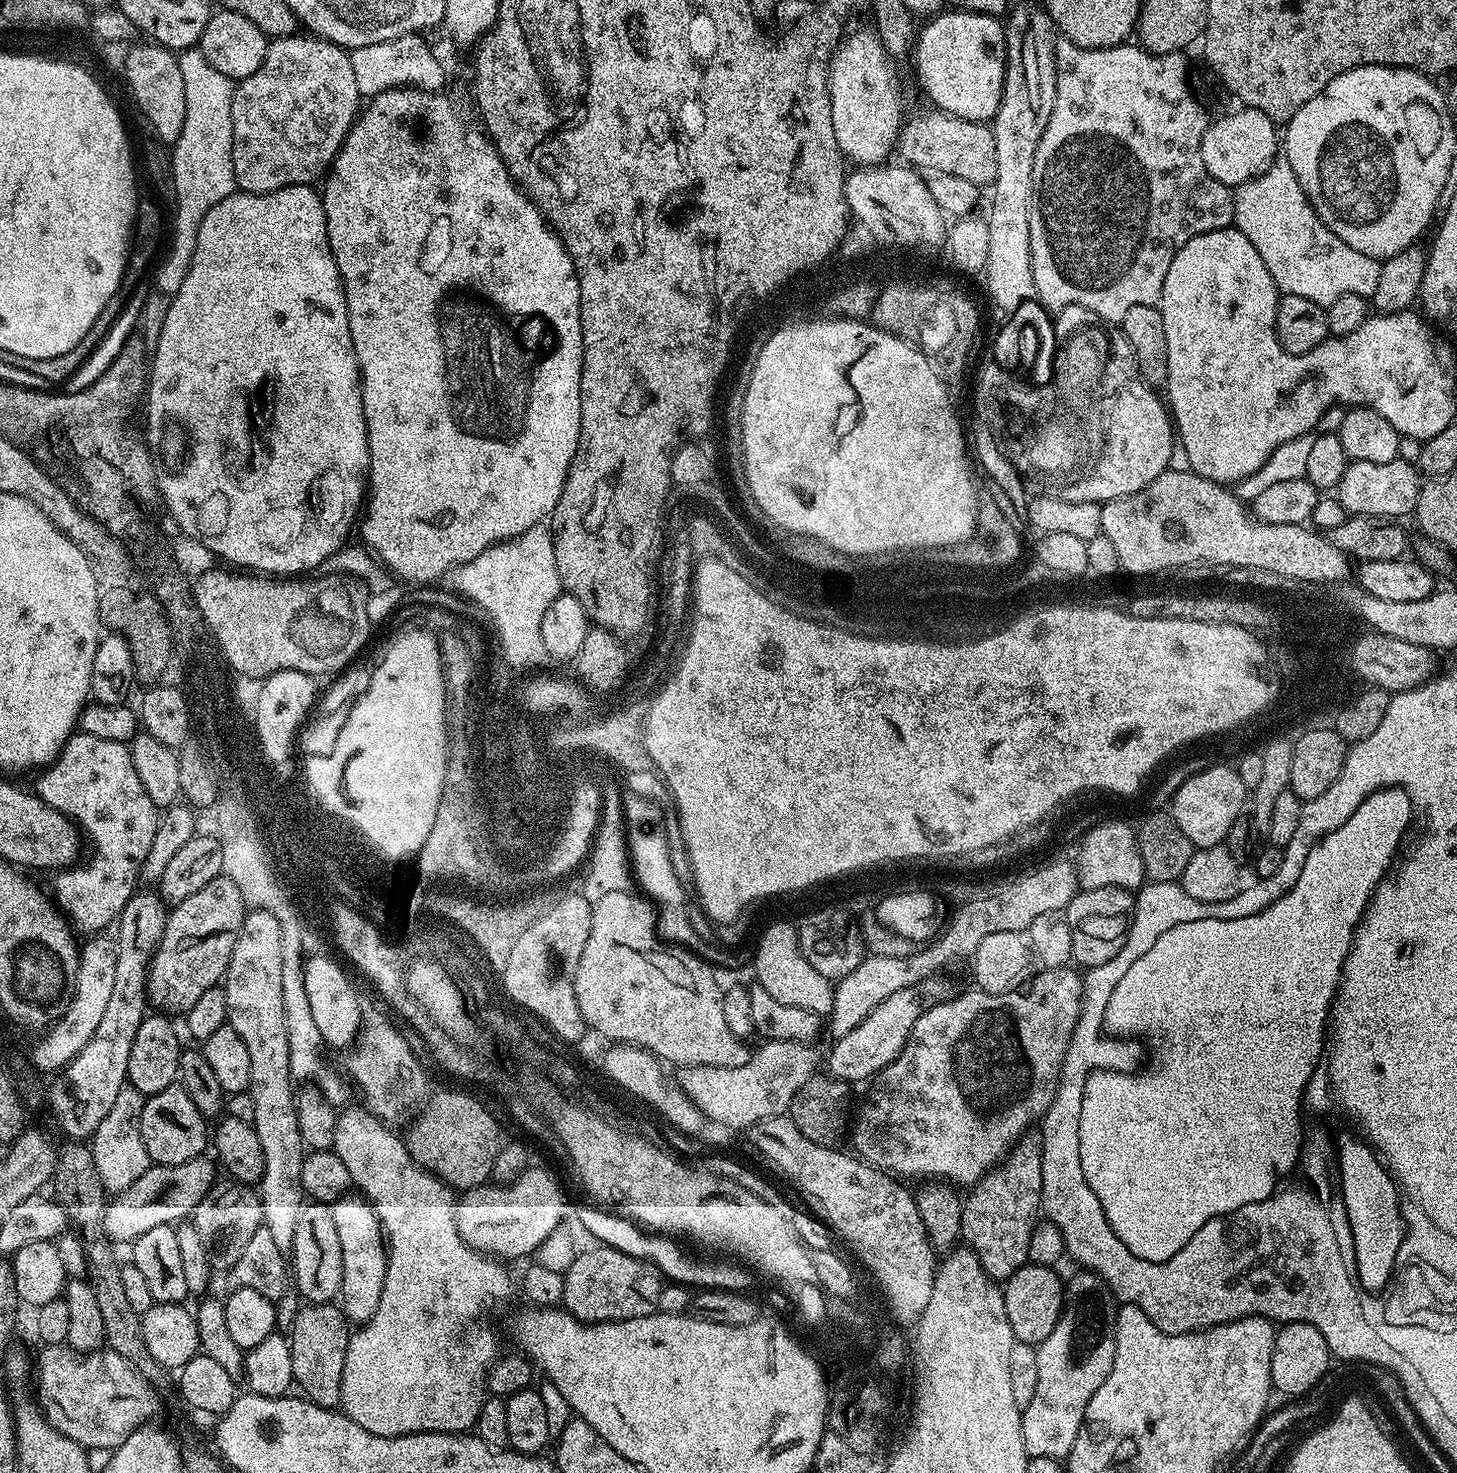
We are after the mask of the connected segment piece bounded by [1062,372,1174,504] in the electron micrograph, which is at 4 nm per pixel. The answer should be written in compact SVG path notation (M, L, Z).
M1140 372L1134 374L1132 378L1124 378L1122 386L1116 386L1112 380L1112 392L1116 392L1116 408L1112 408L1112 429L1108 436L1108 460L1100 460L1100 472L1092 476L1092 480L1084 480L1084 484L1075 485L1072 492L1062 492L1066 502L1094 502L1100 504L1109 500L1117 500L1123 496L1134 494L1142 490L1158 474L1169 471L1170 465L1174 460L1174 421L1170 415L1170 409L1162 399L1161 393L1157 391L1150 394L1146 390L1148 383L1144 381L1144 376Z

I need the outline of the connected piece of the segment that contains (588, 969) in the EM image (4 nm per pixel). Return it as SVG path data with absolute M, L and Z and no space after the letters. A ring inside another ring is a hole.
M631 891L608 894L601 901L592 904L592 921L590 922L590 938L586 938L586 950L582 950L582 958L578 962L578 970L574 978L574 994L578 998L578 1010L582 1010L582 1018L589 1029L601 1032L608 1042L635 1044L654 1053L665 1065L677 1064L677 1069L683 1070L694 1066L722 1066L733 1068L745 1064L750 1055L745 1041L736 1037L726 1026L723 1004L717 997L717 991L722 987L721 981L712 977L713 969L700 956L693 954L687 947L665 946L657 935L657 913L653 905L643 895L632 896Z

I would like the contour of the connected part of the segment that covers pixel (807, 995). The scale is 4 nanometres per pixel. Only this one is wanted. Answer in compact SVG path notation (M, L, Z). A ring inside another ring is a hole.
M777 924L772 931L768 930L760 946L759 968L762 990L766 990L770 998L782 1002L782 1006L798 1006L798 1010L810 1010L821 1018L831 1013L833 981L822 978L822 974L806 962L800 952L800 933L796 924L790 928Z

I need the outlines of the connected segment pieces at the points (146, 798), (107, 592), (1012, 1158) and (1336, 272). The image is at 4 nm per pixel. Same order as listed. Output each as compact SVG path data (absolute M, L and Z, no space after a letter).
M77 731L64 744L64 749L59 752L55 760L47 765L39 773L40 776L34 785L34 791L42 802L46 802L54 810L58 810L62 815L71 820L77 828L80 829L83 839L92 847L92 857L81 859L79 862L55 873L56 876L52 880L52 888L50 887L50 895L54 901L55 907L66 917L67 923L71 925L77 933L88 932L84 934L100 934L105 931L104 927L108 923L115 921L120 915L120 911L126 906L126 902L132 897L132 893L137 891L138 881L140 880L140 868L146 862L146 858L150 854L150 846L154 842L154 834L160 825L161 809L156 807L154 802L150 802L150 794L146 794L146 789L142 787L142 781L138 778L138 770L134 770L134 762L128 744L119 744L118 742L106 742L106 738L94 738L94 734L86 734Z
M104 588L100 594L100 618L105 629L122 635L132 651L132 664L139 679L159 681L166 662L170 659L172 630L169 628L165 608L156 596L143 596L132 588Z
M1025 1134L1014 1145L1011 1152L987 1172L981 1180L971 1187L969 1196L963 1197L962 1226L960 1234L963 1243L982 1262L982 1270L991 1280L1006 1282L1014 1273L1029 1263L1030 1234L1034 1234L1034 1226L1042 1216L1042 1150L1039 1135Z
M1283 154L1277 155L1261 176L1237 187L1232 201L1236 231L1250 238L1283 295L1310 298L1310 302L1321 306L1332 304L1342 294L1372 297L1378 286L1381 261L1358 254L1354 246L1346 246L1334 230L1320 221Z

